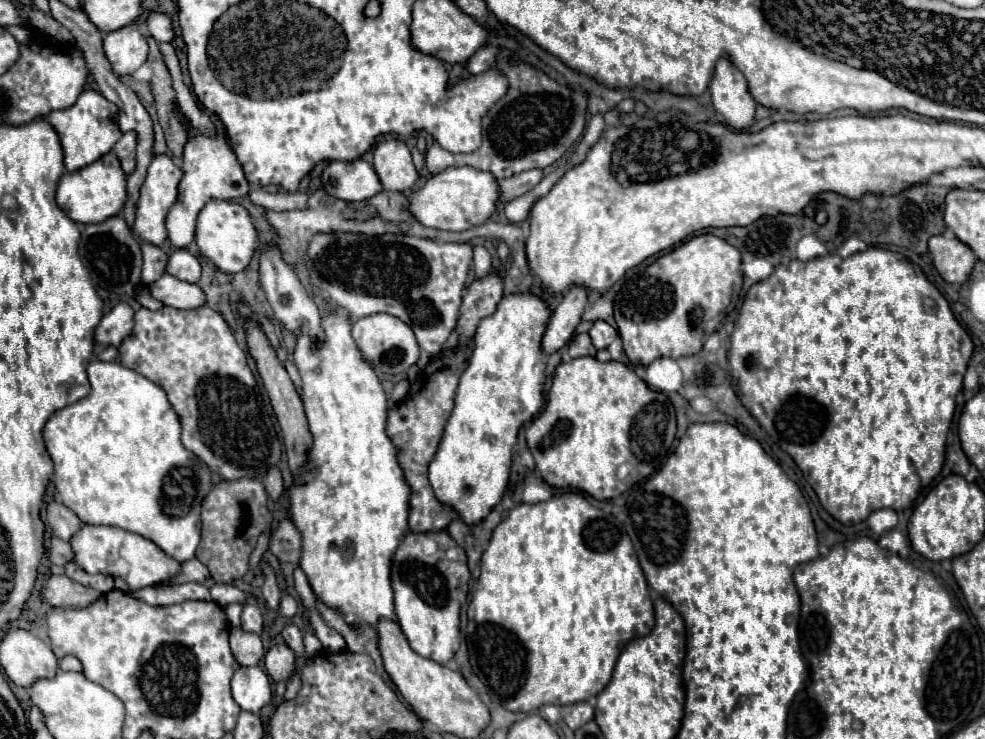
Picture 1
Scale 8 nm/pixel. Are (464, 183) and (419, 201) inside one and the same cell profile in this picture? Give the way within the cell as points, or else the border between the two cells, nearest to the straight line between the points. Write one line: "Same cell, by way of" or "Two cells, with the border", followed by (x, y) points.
Same cell, by way of (442, 185)

